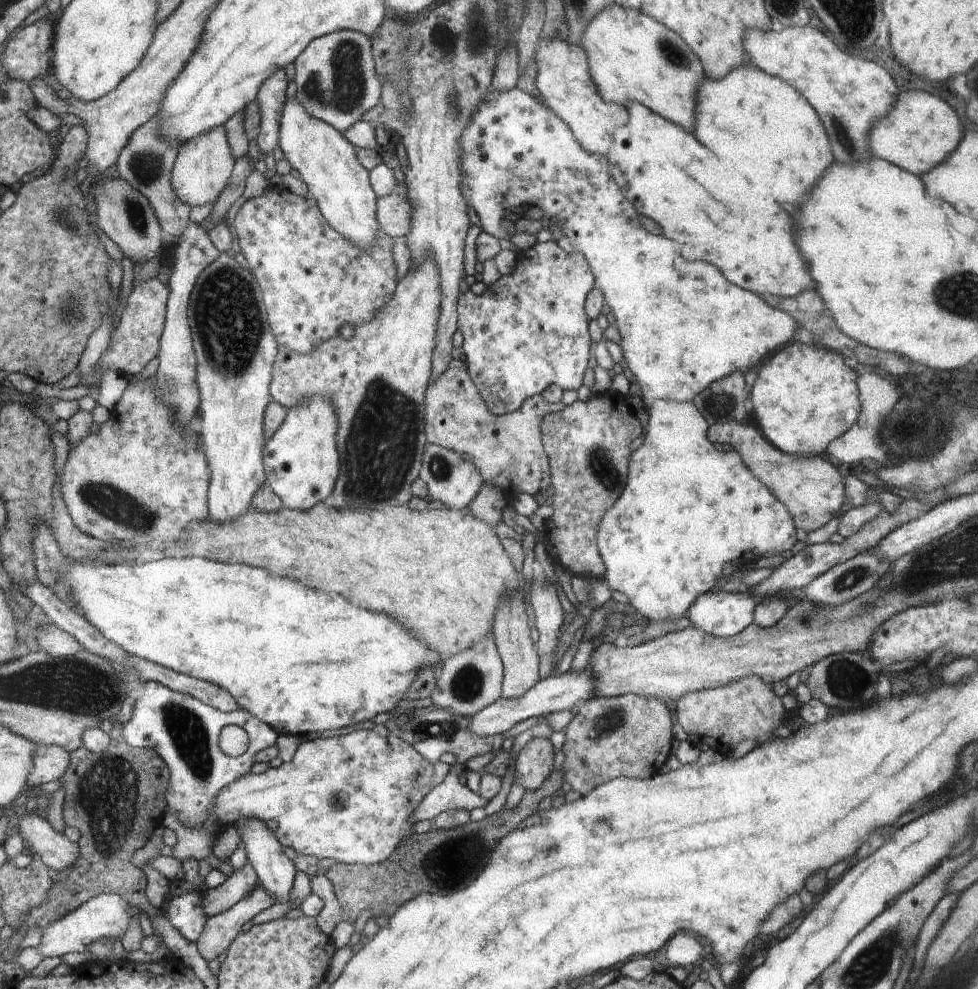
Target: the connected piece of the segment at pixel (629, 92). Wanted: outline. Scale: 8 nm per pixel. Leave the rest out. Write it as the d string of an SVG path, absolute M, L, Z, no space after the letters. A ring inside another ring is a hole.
M615 1L590 18L580 47L588 55L590 76L598 96L623 107L638 102L694 134L696 92L705 72L701 59L680 34L666 30L662 22L656 22L641 8L618 6Z

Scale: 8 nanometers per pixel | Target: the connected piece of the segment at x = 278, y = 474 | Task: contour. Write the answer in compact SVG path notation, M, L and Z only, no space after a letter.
M312 396L298 406L286 408L282 426L265 445L266 482L284 507L306 512L333 493L340 466L337 448L340 429L338 410L322 396Z

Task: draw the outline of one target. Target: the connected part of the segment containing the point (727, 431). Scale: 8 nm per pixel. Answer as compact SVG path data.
M742 422L710 425L709 437L714 444L734 446L744 466L764 486L769 487L780 502L794 510L794 518L798 518L798 530L802 528L807 533L818 530L830 520L830 516L838 514L838 510L844 506L844 478L828 460L824 460L824 456L786 454L785 451L778 450L778 447L770 446L770 442L754 426Z

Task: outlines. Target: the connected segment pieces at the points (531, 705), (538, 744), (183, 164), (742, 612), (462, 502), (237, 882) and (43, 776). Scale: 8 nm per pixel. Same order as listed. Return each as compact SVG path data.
M587 668L582 672L566 672L561 676L551 676L538 680L531 690L526 690L520 698L498 698L490 706L486 706L480 712L477 712L470 719L470 730L478 736L492 739L496 734L504 734L510 730L514 724L522 720L536 721L539 717L546 717L552 712L560 710L570 710L574 705L582 703L584 700L590 700L594 697L594 678L592 672Z
M538 737L527 742L516 757L518 782L525 792L534 792L549 778L554 768L554 750L549 738Z
M220 126L200 138L186 140L174 169L174 188L176 194L193 206L208 206L215 204L222 192L231 184L231 178L237 165L233 147L230 144L229 134L226 126Z
M713 590L700 594L686 612L689 624L715 637L732 637L754 623L757 598L751 592Z
M429 444L425 450L424 462L422 462L421 479L427 484L430 500L440 500L446 507L456 510L462 510L473 502L481 492L483 476L478 474L478 468L464 460L460 456L460 452L452 452L452 450L435 444Z
M247 863L244 870L229 875L228 880L220 888L209 889L204 893L202 900L204 900L208 916L212 918L232 910L238 902L242 902L259 885L258 876L256 876L252 864Z
M38 746L34 754L34 770L30 785L42 787L60 781L72 766L72 753L62 746Z

